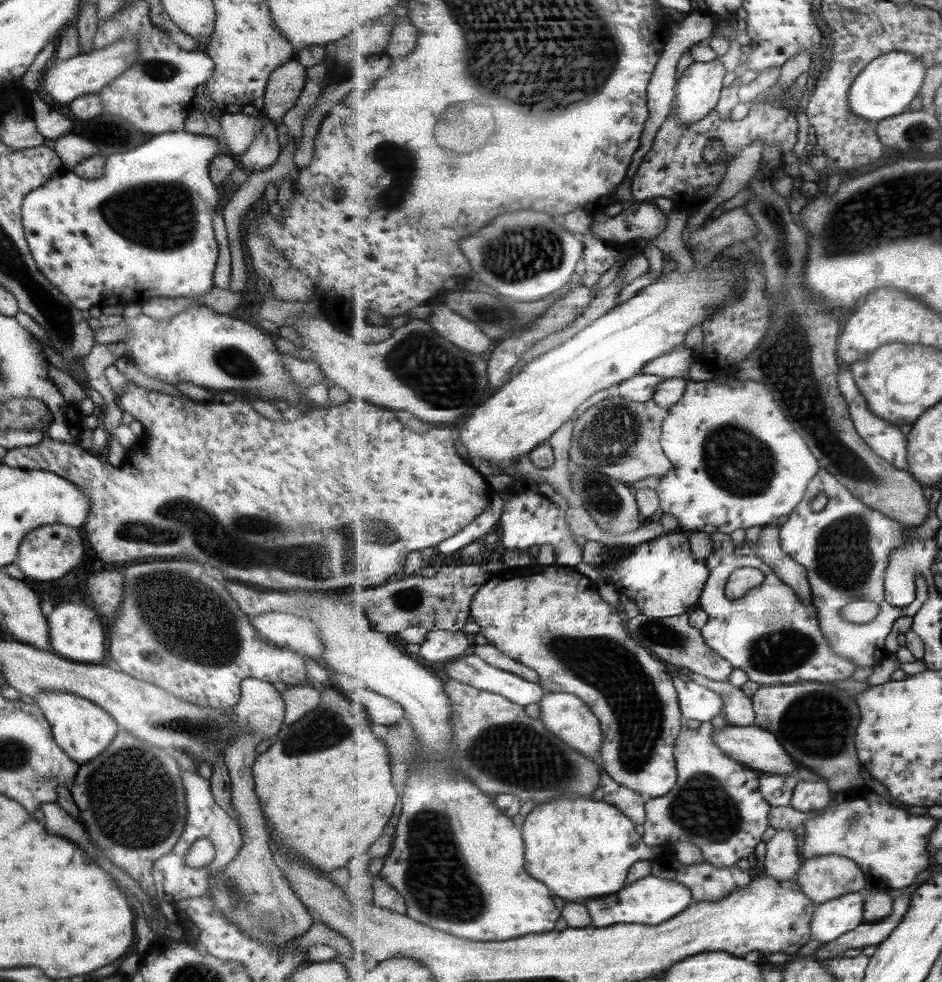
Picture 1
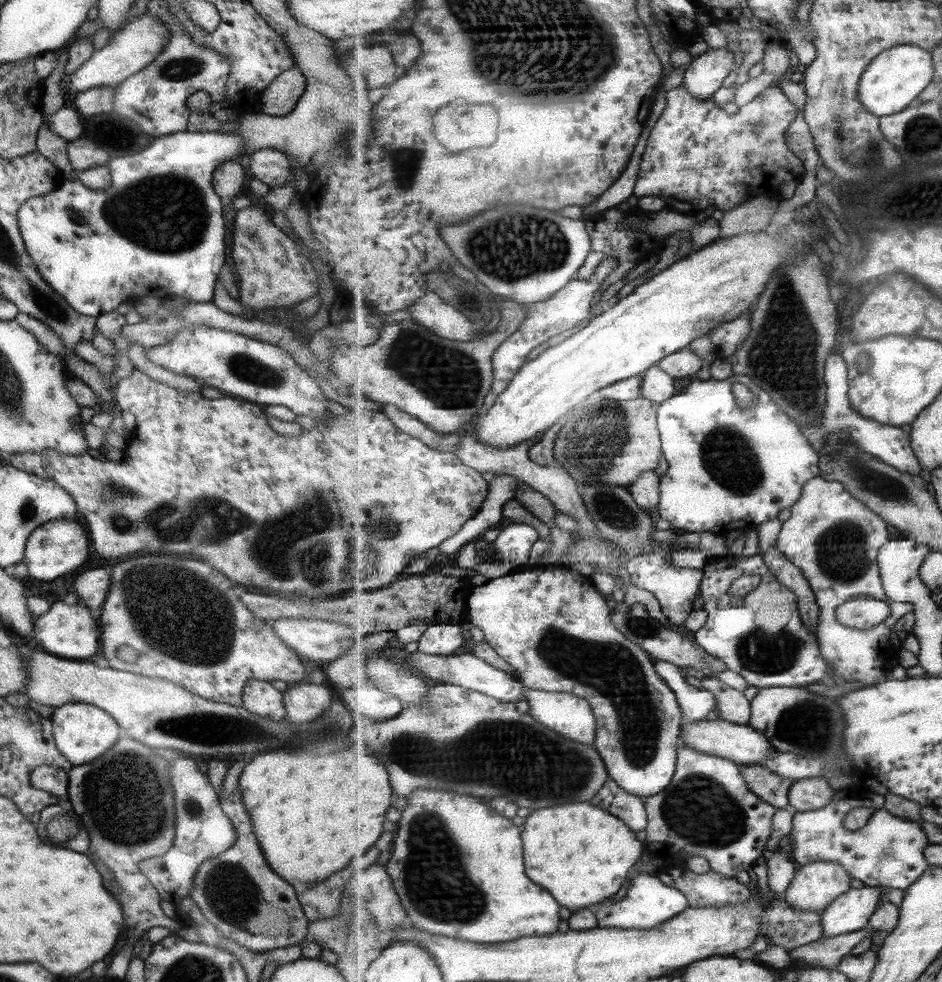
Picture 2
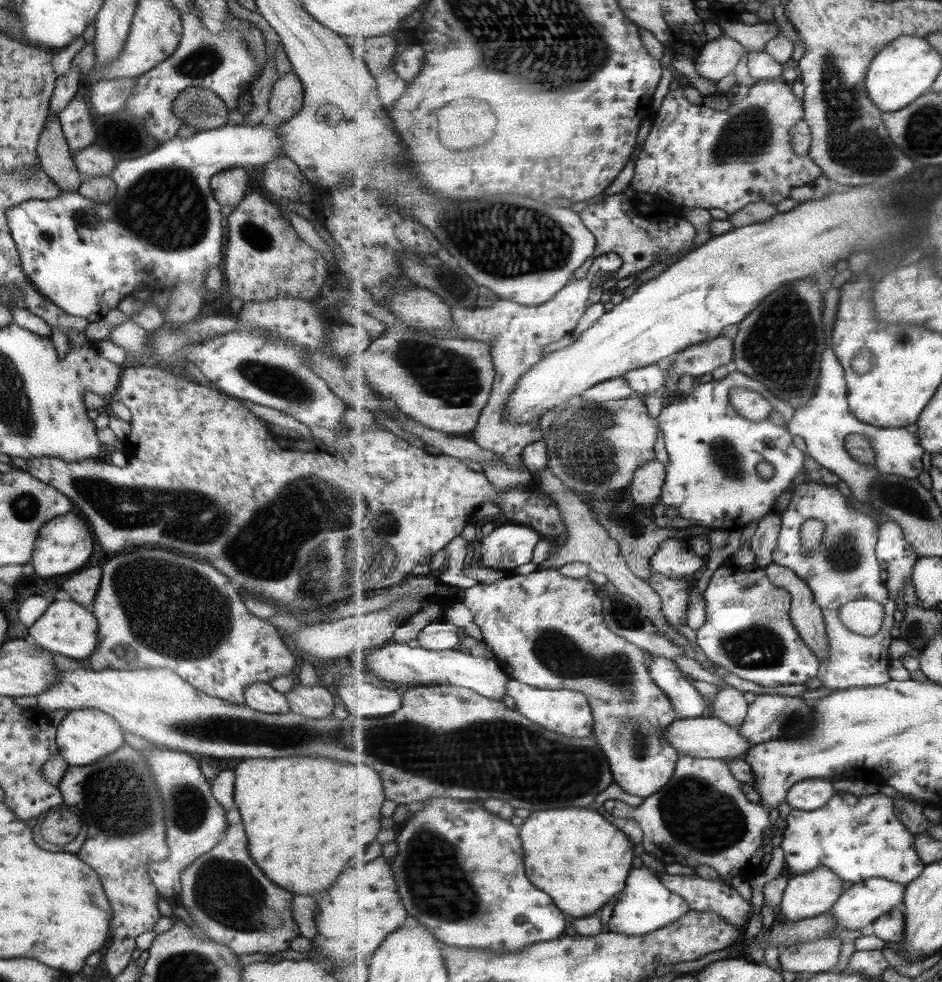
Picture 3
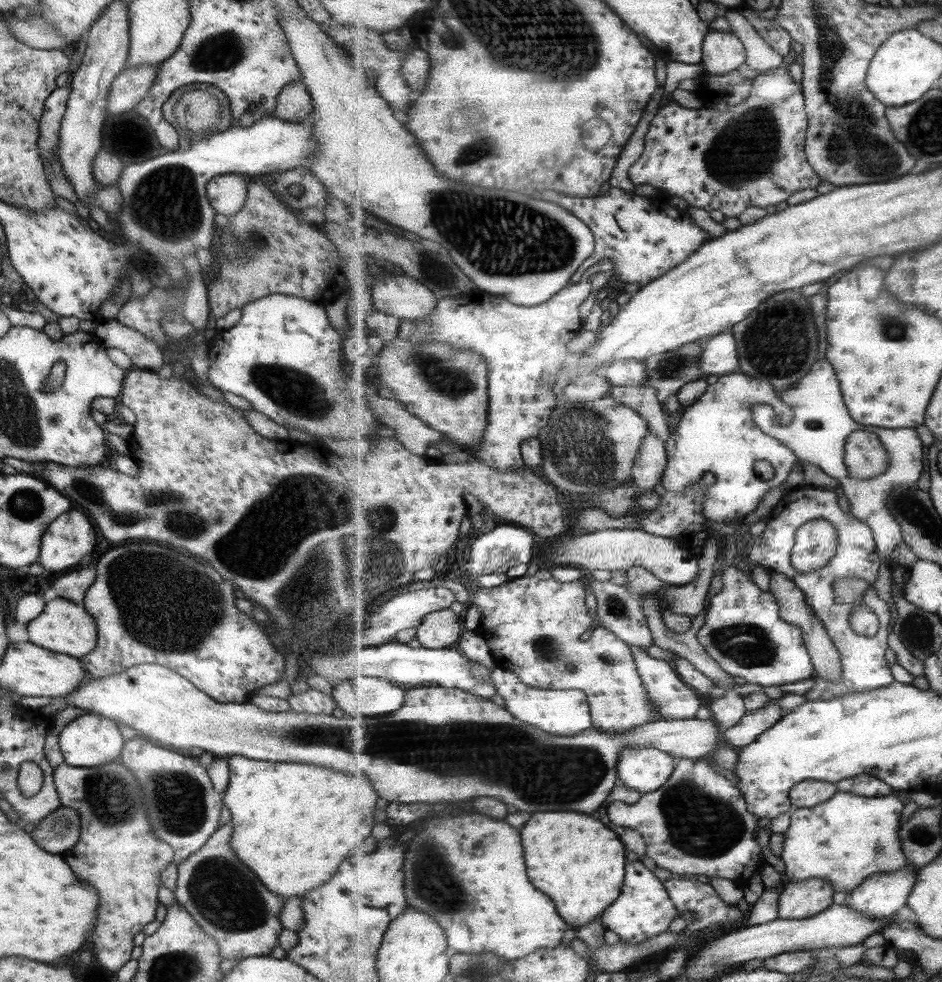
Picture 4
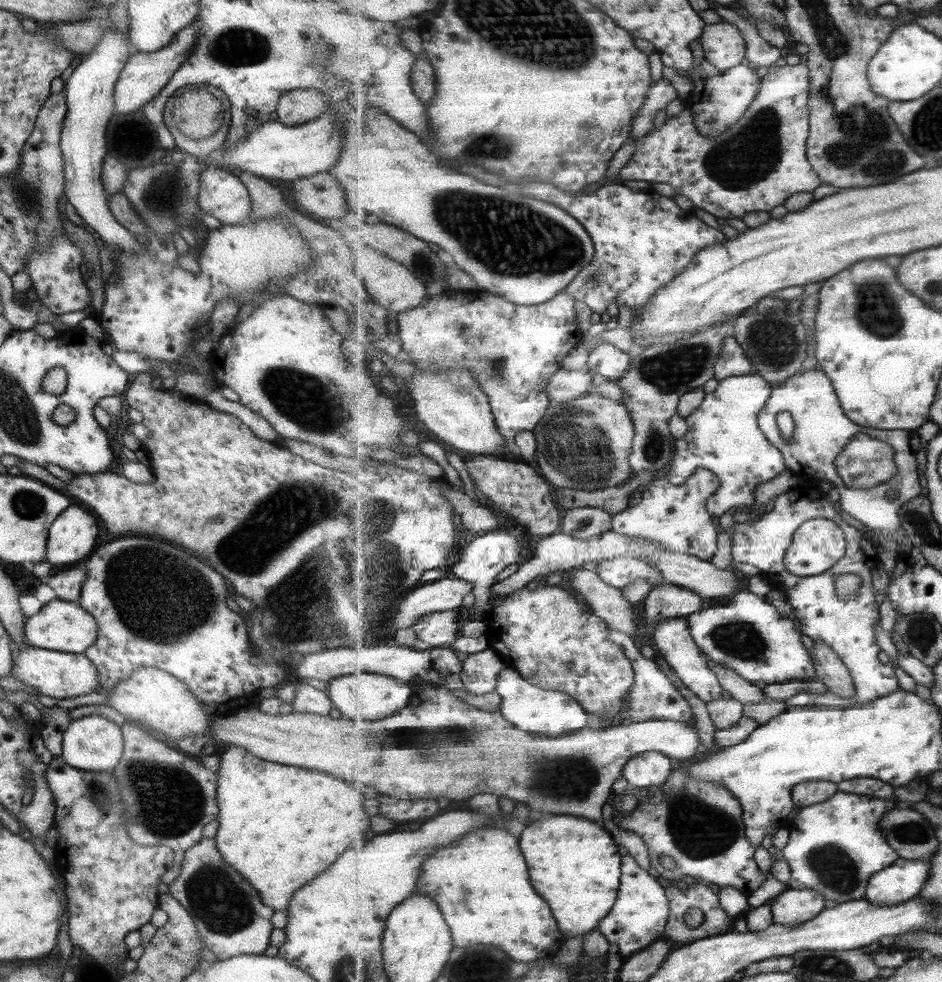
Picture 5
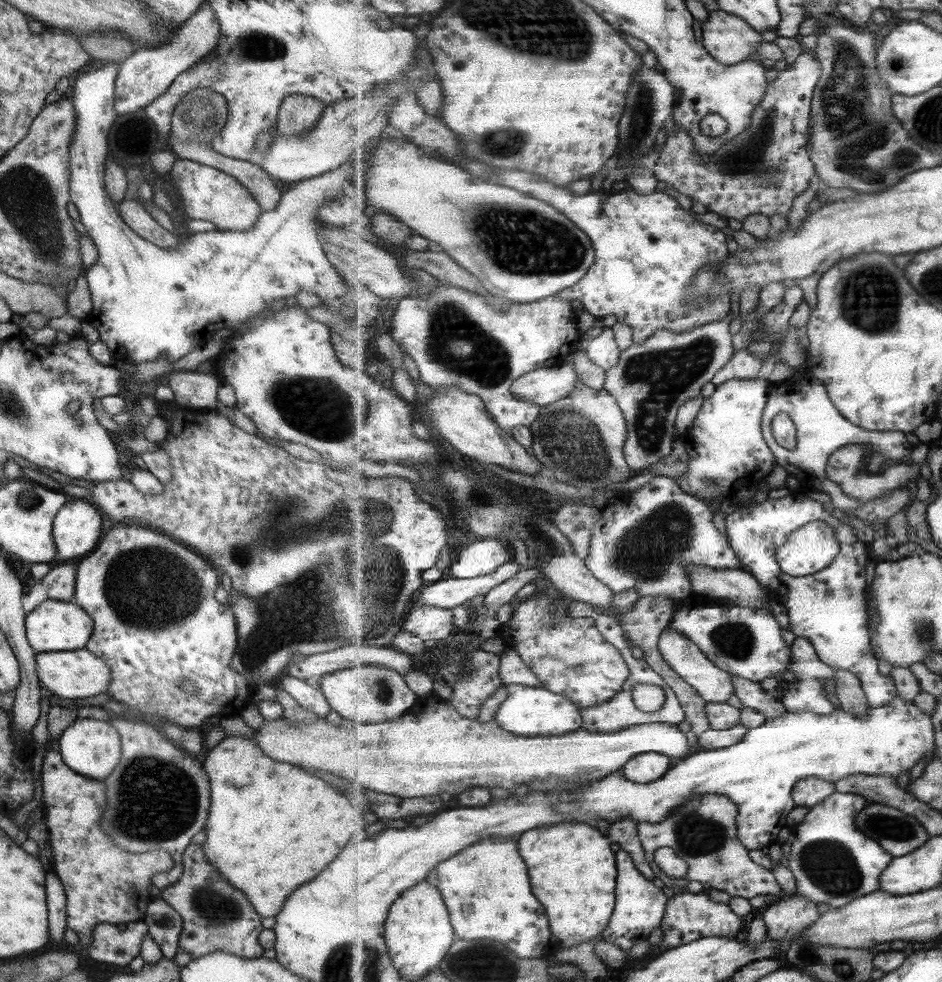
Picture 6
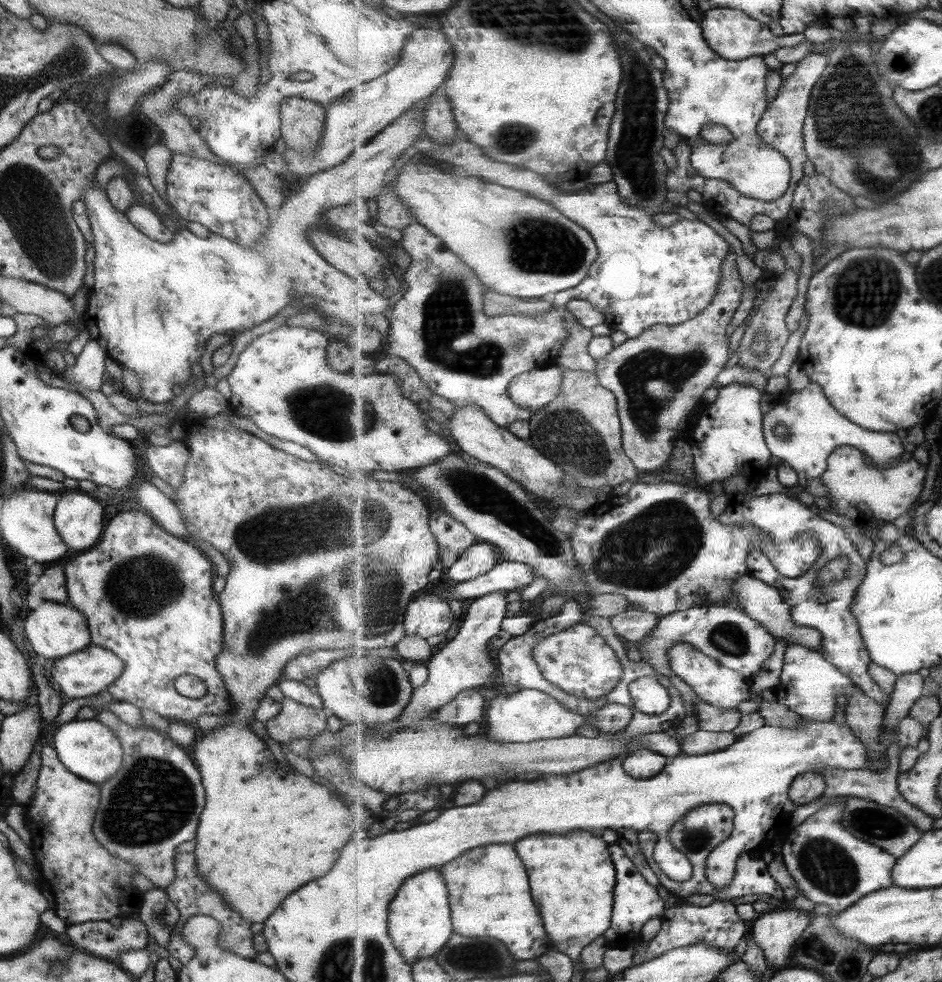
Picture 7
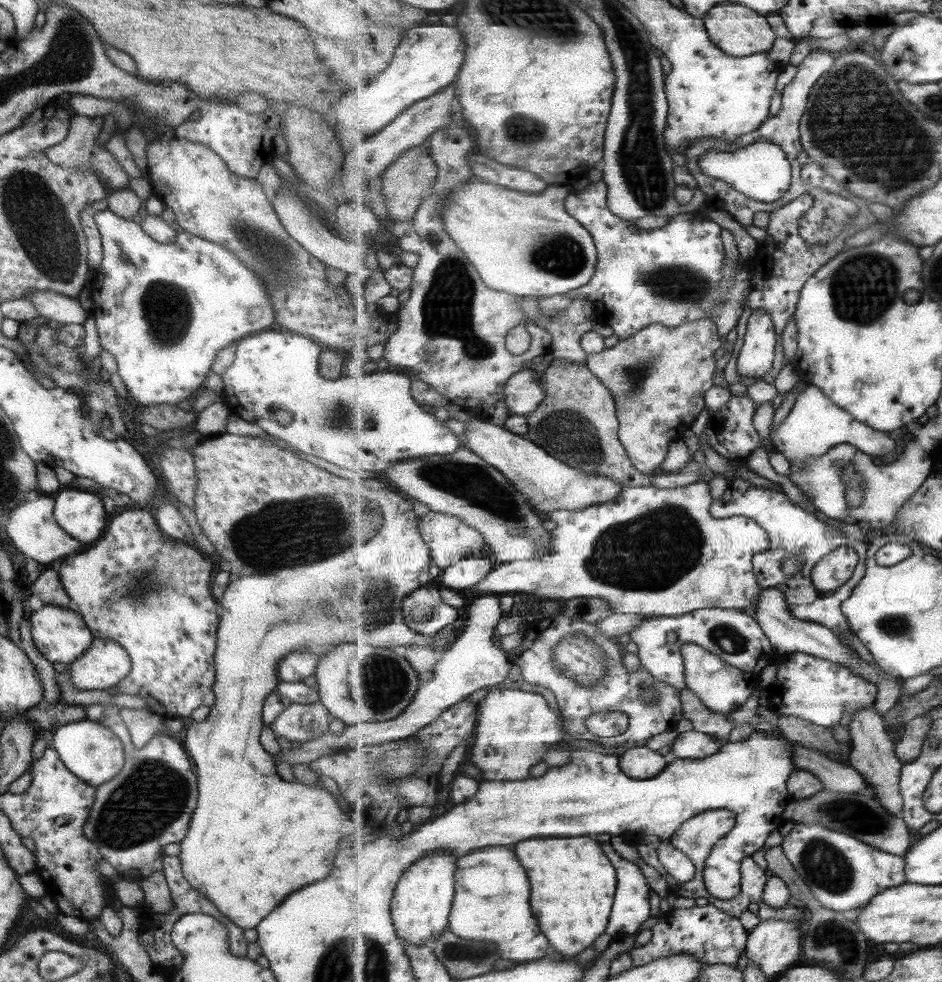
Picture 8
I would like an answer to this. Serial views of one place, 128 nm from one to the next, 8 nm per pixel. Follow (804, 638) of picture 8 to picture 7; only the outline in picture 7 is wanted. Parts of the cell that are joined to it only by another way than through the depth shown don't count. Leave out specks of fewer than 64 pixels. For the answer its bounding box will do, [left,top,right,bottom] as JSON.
[733,573,823,651]

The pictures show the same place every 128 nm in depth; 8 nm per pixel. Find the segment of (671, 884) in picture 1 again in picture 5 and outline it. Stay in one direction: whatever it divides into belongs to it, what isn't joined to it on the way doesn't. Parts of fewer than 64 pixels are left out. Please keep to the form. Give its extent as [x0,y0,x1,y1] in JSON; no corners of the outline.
[599,853,671,961]

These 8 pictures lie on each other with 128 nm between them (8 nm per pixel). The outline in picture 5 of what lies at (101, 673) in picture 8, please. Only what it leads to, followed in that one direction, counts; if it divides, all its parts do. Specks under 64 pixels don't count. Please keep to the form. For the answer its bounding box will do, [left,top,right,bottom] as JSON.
[10,645,101,699]

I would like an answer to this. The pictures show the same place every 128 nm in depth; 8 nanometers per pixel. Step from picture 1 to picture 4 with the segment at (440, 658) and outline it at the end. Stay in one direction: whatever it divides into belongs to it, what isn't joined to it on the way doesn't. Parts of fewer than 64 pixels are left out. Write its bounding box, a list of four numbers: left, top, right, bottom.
[417,609,464,648]

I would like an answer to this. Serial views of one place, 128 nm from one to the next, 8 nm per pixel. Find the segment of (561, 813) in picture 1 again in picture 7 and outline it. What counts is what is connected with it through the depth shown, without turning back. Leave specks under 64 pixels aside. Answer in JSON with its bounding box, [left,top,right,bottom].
[517,830,618,964]

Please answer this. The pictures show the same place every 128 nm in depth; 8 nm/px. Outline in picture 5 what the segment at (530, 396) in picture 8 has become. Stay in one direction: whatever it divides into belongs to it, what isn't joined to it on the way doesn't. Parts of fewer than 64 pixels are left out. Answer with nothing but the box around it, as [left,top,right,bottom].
[545,369,594,404]

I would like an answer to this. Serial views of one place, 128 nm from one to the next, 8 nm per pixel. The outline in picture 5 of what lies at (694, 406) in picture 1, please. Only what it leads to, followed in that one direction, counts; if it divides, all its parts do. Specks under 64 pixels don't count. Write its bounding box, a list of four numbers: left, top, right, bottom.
[666,373,788,518]

